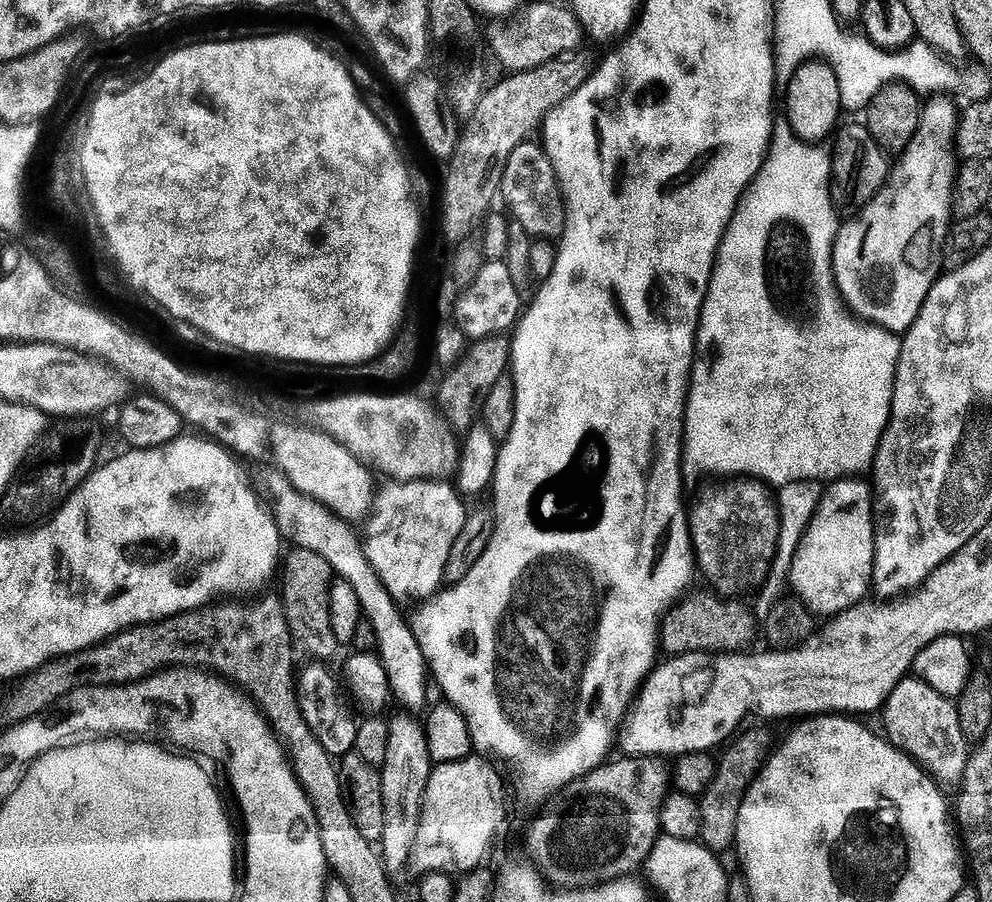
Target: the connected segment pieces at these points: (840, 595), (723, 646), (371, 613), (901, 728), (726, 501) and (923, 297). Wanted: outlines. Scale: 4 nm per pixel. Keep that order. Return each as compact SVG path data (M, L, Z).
M845 478L831 481L825 487L824 497L814 514L814 518L808 527L808 533L804 535L804 541L800 544L800 551L796 553L794 569L796 577L792 584L797 588L799 595L809 605L821 608L824 612L839 614L855 604L861 603L864 596L874 584L876 571L876 554L878 551L878 536L876 540L876 504L872 501L872 488L864 478Z
M689 591L687 595L676 601L667 612L663 613L660 625L659 647L668 651L669 657L685 656L695 652L711 652L713 654L740 654L756 636L756 616L744 604L735 604L732 600L723 600L720 596L711 596L708 592Z
M332 536L332 541L328 544L314 543L310 548L330 564L339 579L354 586L360 598L363 615L376 632L376 648L388 675L393 697L397 701L400 699L412 712L422 711L428 704L428 676L430 677L430 665L425 649L421 641L420 644L416 641L411 626L404 621L404 616L400 613L401 605L386 590L379 574L372 568L372 563L364 554L361 541L344 544L344 540L340 540L340 548L336 548L336 536Z
M905 678L890 694L882 709L887 735L913 759L942 776L963 777L970 755L970 739L962 726L958 703L944 696L923 678Z
M742 480L722 491L702 508L706 516L693 517L693 547L697 565L710 579L758 586L775 565L780 547L780 510L775 493L761 481Z
M940 104L937 108L927 107L923 113L923 122L917 132L917 136L906 151L908 157L908 177L904 180L900 192L896 192L892 196L892 200L888 200L885 204L881 202L873 202L860 212L860 220L852 220L841 227L840 233L836 235L836 249L832 252L832 272L836 276L836 288L840 292L844 303L848 305L851 315L859 318L861 321L867 322L869 325L884 329L885 332L893 334L907 334L915 326L916 320L920 317L920 312L924 309L924 304L928 300L928 296L932 292L932 287L942 275L940 267L944 264L944 247L948 244L948 227L954 224L954 189L956 186L956 177L958 175L958 156L953 148L954 125L958 120L957 109L954 110L948 104Z

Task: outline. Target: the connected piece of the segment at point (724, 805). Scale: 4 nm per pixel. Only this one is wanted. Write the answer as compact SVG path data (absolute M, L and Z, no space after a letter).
M748 732L737 735L723 749L724 757L719 757L716 765L716 777L714 782L699 797L700 813L704 819L702 840L707 847L713 850L728 848L735 845L740 830L740 814L744 811L744 801L748 799L748 792L752 788L757 776L768 762L774 743L764 732Z

